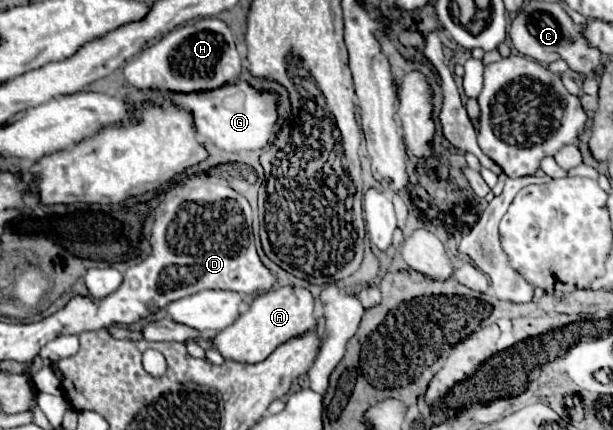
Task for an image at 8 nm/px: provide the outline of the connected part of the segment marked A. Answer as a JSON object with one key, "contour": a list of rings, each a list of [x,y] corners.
{"contour":[[[277,287],[263,295],[257,295],[253,303],[237,317],[233,325],[211,337],[213,349],[217,349],[227,361],[241,363],[259,363],[269,353],[275,351],[287,339],[301,335],[309,329],[315,329],[317,323],[313,319],[313,295],[303,287]]]}

